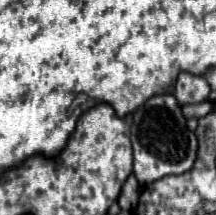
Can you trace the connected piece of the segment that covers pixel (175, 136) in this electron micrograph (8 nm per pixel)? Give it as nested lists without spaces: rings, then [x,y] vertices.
[[[174,95],[150,97],[132,115],[132,149],[134,149],[134,175],[140,185],[154,183],[164,175],[180,175],[192,169],[198,155],[198,143],[196,135],[188,129],[186,117],[182,115],[182,107]]]

